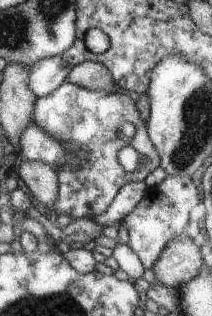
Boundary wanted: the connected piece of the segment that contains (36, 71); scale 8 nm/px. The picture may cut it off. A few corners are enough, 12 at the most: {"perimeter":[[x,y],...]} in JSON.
{"perimeter":[[62,56],[38,60],[28,85],[37,98],[67,81],[73,67]]}

